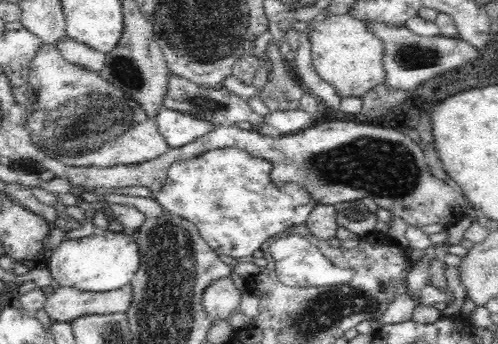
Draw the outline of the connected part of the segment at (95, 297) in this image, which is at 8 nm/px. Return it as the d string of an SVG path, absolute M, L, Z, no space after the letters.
M132 286L108 292L84 292L72 287L49 289L44 311L51 321L72 322L84 315L122 314L132 303Z

